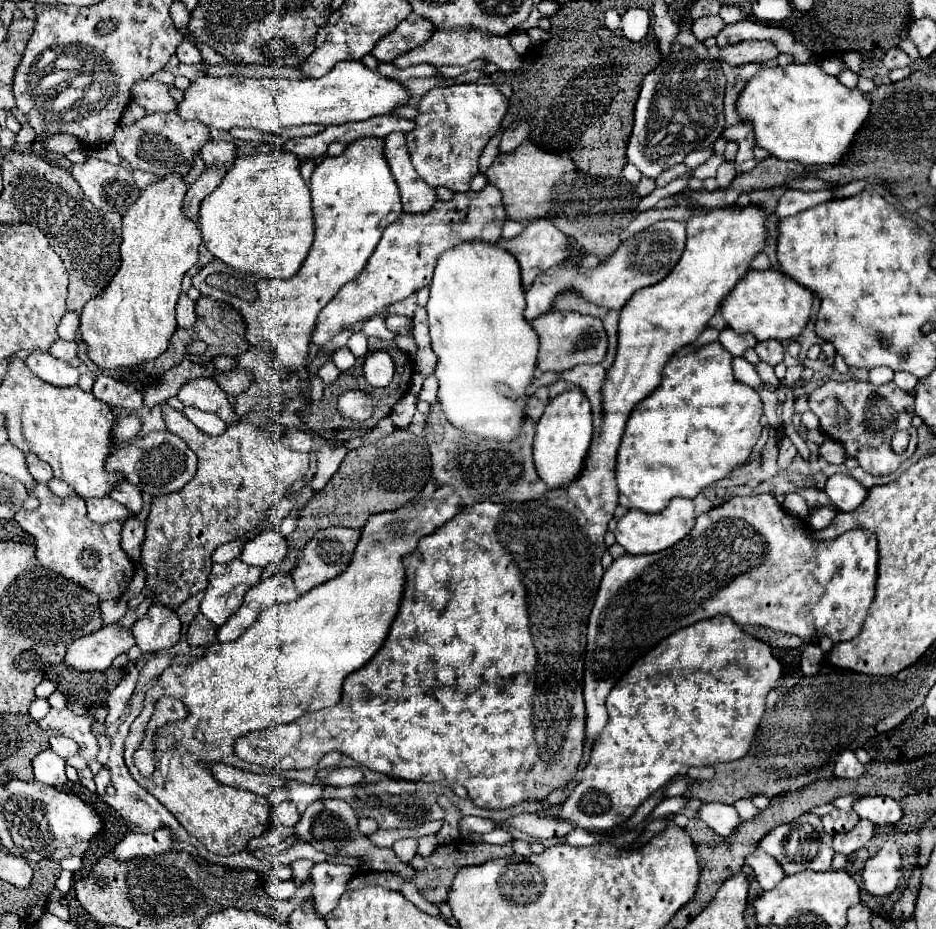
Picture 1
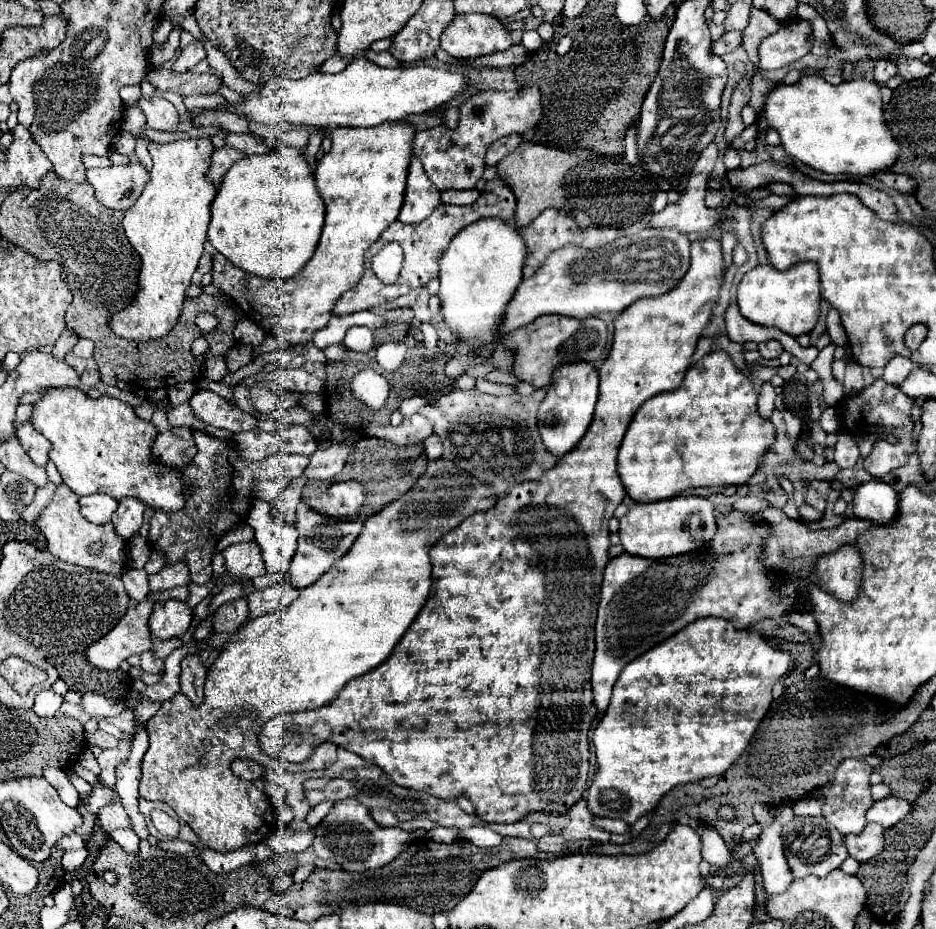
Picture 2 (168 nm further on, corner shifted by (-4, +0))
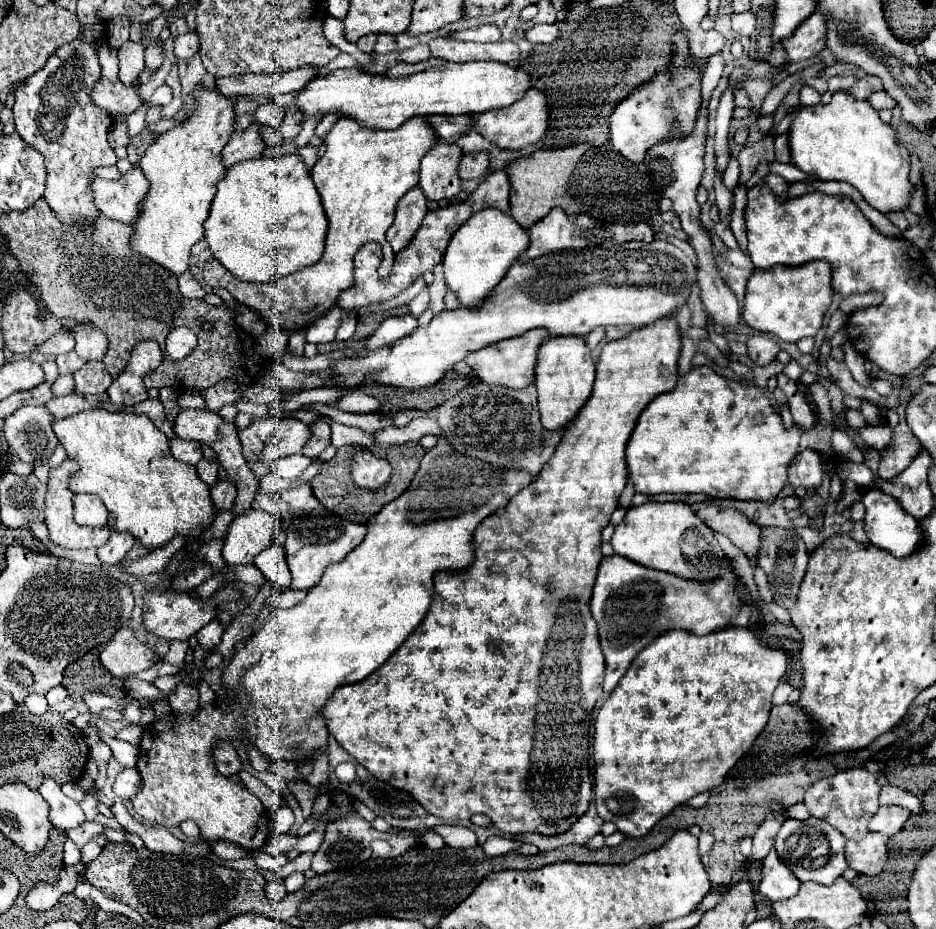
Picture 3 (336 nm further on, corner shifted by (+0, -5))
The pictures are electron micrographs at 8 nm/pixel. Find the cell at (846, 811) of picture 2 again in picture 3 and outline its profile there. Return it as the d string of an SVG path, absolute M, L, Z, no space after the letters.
M849 768L845 772L837 772L835 776L815 782L805 792L805 806L811 816L829 822L845 838L861 840L869 832L867 830L869 818L879 810L879 802L877 802L879 792L881 786L877 784L877 778L871 772L867 772L865 768Z

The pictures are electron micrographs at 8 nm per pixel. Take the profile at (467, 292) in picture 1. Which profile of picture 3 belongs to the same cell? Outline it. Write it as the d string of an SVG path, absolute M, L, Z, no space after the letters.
M485 208L473 214L469 222L465 222L451 238L443 264L445 264L445 280L449 290L453 290L459 298L461 306L475 308L479 306L505 276L509 266L519 258L519 254L529 246L529 234L507 212Z

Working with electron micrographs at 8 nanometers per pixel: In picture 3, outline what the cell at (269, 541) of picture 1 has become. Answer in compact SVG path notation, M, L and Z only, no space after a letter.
M271 542L257 558L255 558L255 566L261 570L263 578L281 586L281 588L289 588L291 586L291 574L287 568L287 560L285 560L285 552L281 544Z

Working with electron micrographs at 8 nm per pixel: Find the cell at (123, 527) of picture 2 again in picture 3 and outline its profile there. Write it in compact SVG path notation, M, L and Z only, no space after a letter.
M111 532L111 538L105 546L97 550L97 556L103 564L121 564L125 560L125 554L133 548L135 540L131 534L125 532Z

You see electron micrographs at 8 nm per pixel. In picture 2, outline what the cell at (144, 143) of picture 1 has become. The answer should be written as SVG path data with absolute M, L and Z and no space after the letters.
M163 97L153 99L139 99L139 107L147 117L147 127L155 131L175 131L179 125L179 113L177 109Z

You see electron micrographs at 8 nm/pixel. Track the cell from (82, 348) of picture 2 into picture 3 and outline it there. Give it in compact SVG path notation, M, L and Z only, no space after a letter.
M79 324L73 328L75 332L75 352L85 360L101 360L107 354L107 338L101 330L97 330L97 326L93 324Z

